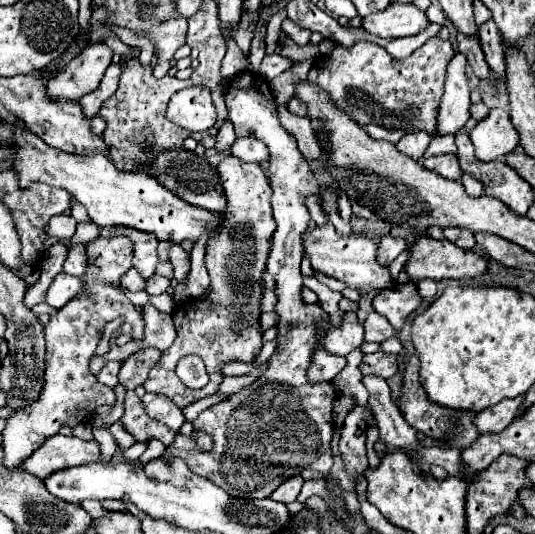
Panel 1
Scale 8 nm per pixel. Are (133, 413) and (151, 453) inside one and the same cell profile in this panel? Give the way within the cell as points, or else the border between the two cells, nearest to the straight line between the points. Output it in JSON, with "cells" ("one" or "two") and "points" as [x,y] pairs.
{"cells":"two","points":[[147,443],[147,441],[150,441],[151,439],[158,439],[164,445],[167,446]]}

